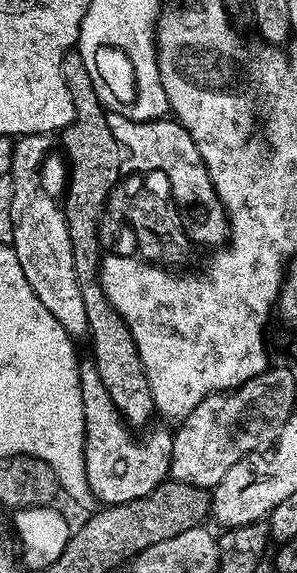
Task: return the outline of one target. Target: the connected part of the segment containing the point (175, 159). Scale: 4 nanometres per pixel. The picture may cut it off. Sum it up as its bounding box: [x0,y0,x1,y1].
[107,113,229,248]

